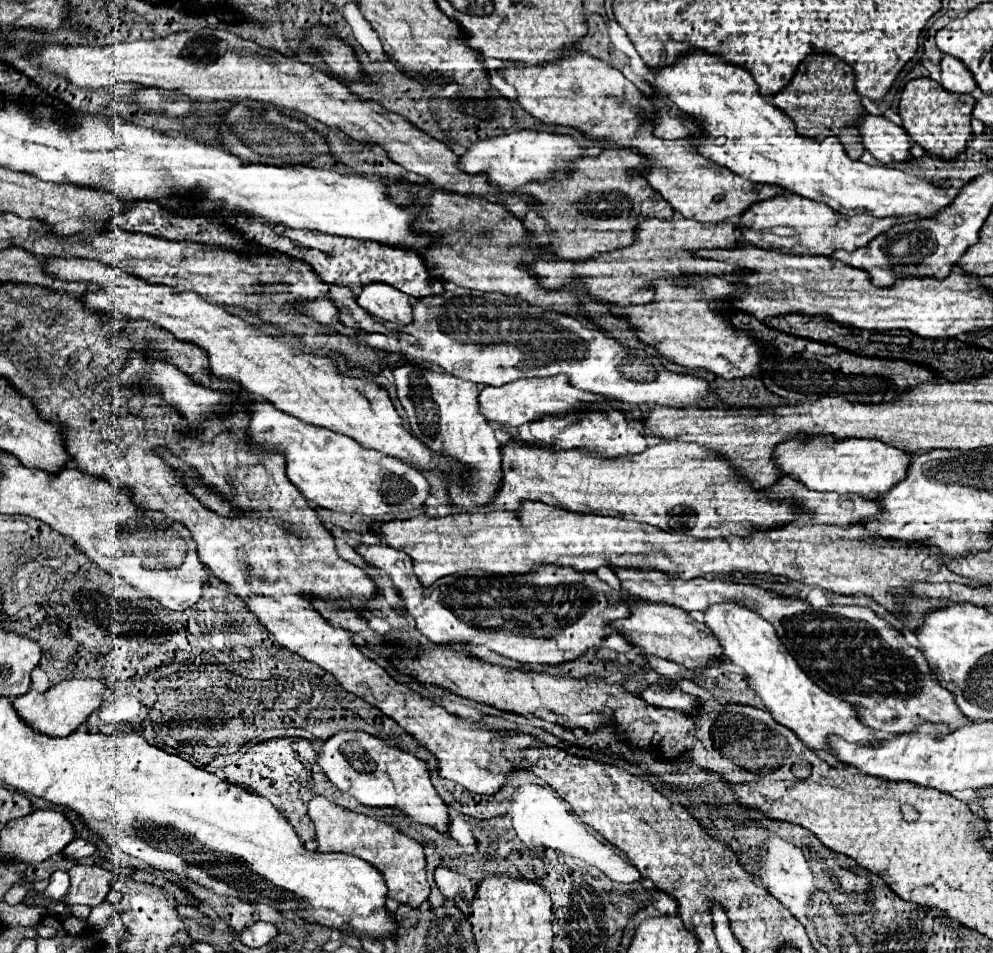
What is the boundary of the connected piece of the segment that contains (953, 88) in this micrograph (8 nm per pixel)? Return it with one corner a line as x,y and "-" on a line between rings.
949,55
941,61
941,85
951,93
973,93
977,89
977,83
967,67

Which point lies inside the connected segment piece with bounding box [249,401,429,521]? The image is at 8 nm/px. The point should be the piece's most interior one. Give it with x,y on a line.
335,472

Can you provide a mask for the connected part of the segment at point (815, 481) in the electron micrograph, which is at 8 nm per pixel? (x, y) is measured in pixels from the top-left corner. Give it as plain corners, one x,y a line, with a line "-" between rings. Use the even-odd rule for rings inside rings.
799,437
781,443
775,449
775,463
781,467
785,475
799,477
799,481
813,491
835,491
835,493
857,493
861,497
879,497
887,493
895,483
907,477
911,453
899,451
897,447
873,439
835,441
833,437
815,437
815,439

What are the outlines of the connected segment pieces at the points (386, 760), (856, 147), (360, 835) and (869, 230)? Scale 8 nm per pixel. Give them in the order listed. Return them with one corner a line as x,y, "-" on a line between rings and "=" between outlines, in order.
345,731
323,741
319,753
319,767
343,793
355,797
363,805
393,807
409,815
419,825
429,825
447,835
449,807
441,801
431,785
425,761
395,747
387,747
383,739
371,737
361,731
=
809,55
799,65
799,69
797,69
793,81
789,83
789,87
785,87
785,91
777,93
773,99
775,99
775,105
795,121
795,127
797,127
799,135
811,137
811,139
825,139
829,135
839,137
851,159
859,159
865,153
865,147
863,147
863,141
861,141
861,135
859,135
859,119
863,115
867,115
867,111
861,105
861,97
855,91
853,69
845,61
841,61
839,57
835,57
835,55
=
325,797
311,799
307,813
315,825
315,833
317,833
315,841
319,851
341,851
375,865
375,869
383,875
387,883
387,891
389,891
387,897
399,903
419,907
429,897
423,845
405,837
395,827
387,825
383,819
373,819
367,815
343,809
=
783,193
751,205
741,215
737,229
741,231
741,239
761,249
775,249
793,255
829,257
837,249
855,251
859,247
865,247
873,237
877,237
879,233
887,231
893,225
895,225
893,217
877,219
867,213
855,217
843,217
825,203
815,203
795,193

